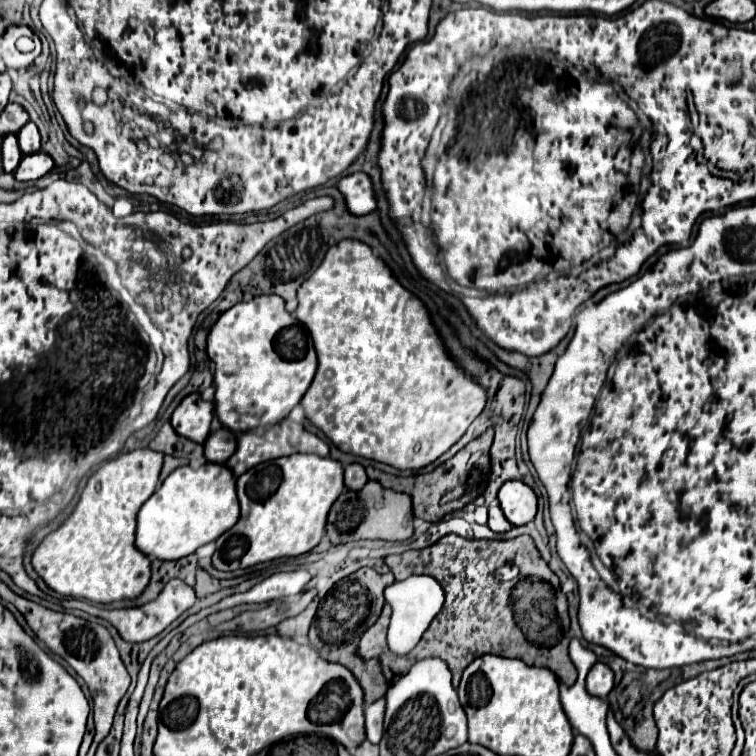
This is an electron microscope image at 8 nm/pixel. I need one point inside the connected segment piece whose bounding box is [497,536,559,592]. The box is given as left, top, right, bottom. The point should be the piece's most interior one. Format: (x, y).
(522, 551)

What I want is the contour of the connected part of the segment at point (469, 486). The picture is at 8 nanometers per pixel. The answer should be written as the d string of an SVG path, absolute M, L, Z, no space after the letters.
M487 428L479 438L471 440L461 452L457 452L451 460L443 462L441 466L437 466L433 472L429 474L417 474L417 476L389 476L385 472L379 472L375 468L367 468L367 476L371 480L381 482L383 488L395 490L395 492L403 492L411 496L413 502L413 514L415 518L423 518L427 522L437 522L441 520L445 514L457 510L459 506L463 508L465 504L469 504L475 496L479 496L489 480L489 448L493 442L493 428Z

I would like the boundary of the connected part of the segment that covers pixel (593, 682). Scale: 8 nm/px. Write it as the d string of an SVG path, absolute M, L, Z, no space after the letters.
M597 662L587 674L585 688L591 696L605 698L605 694L609 694L609 690L613 688L613 672L607 666L601 666L601 662Z

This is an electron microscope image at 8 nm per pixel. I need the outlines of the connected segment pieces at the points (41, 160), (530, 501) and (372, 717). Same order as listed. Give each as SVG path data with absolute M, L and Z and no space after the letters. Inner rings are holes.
M37 152L37 154L23 156L21 162L19 162L19 166L15 168L13 176L15 176L15 180L19 180L19 182L39 180L39 178L45 176L51 168L53 168L53 160L51 160L47 154Z
M517 480L505 482L499 488L497 500L499 500L499 506L501 506L505 518L513 526L523 526L523 524L527 524L527 522L531 522L535 518L537 496L523 482L517 482Z
M383 698L365 706L365 728L367 728L367 740L371 744L379 744L379 740L381 740L383 714L385 714L385 700Z

